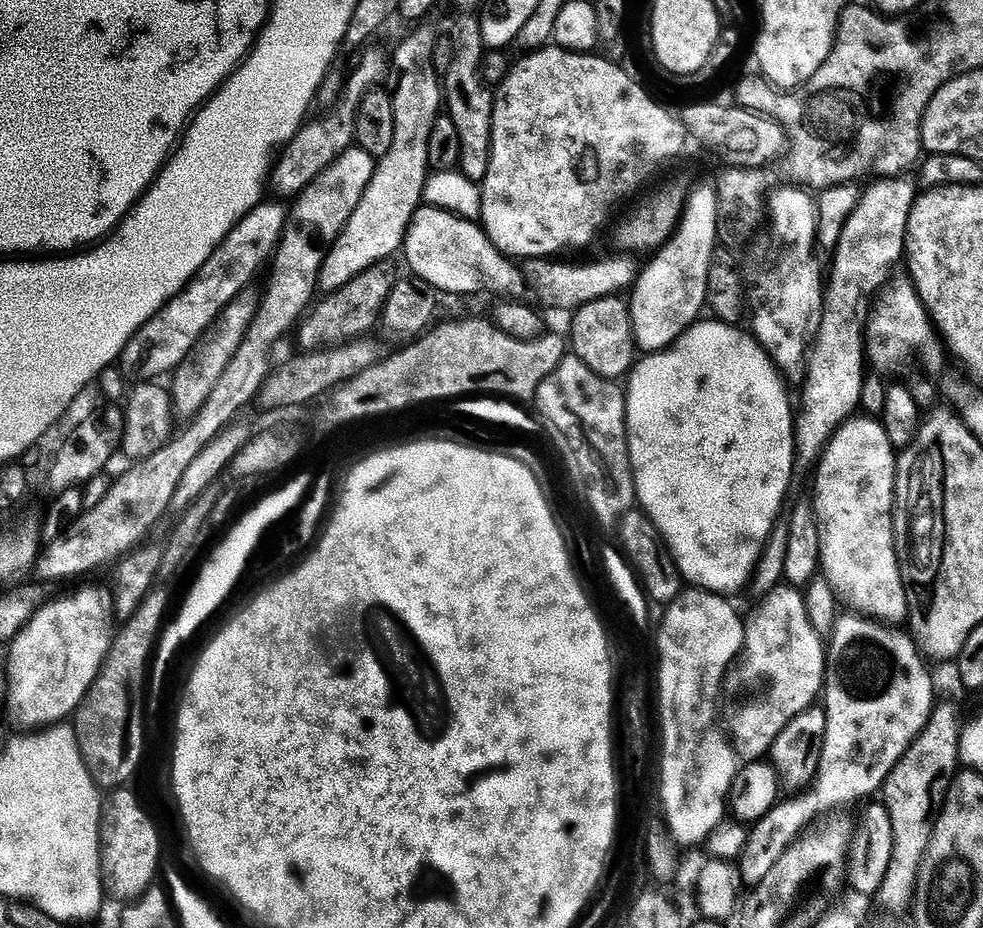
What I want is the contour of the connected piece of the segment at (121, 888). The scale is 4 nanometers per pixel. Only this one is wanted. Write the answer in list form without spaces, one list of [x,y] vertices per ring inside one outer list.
[[[117,797],[112,807],[103,805],[100,817],[100,879],[113,901],[119,896],[134,896],[152,875],[156,858],[156,838],[151,824],[144,820],[129,797]]]

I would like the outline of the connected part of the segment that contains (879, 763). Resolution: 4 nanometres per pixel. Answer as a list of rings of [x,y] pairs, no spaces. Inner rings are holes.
[[[847,615],[837,619],[826,652],[826,675],[822,689],[822,707],[828,713],[826,738],[814,785],[804,792],[808,800],[812,800],[812,812],[808,812],[808,808],[800,808],[800,820],[807,820],[808,823],[831,810],[850,806],[846,804],[854,800],[862,800],[875,792],[877,795],[894,766],[920,737],[920,731],[928,725],[934,707],[932,676],[927,668],[929,665],[925,657],[920,655],[911,635],[904,630],[889,630],[873,621]]]

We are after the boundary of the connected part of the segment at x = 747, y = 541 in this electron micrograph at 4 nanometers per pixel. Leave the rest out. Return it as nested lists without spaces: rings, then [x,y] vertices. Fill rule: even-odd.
[[[716,318],[701,319],[687,328],[676,343],[663,352],[645,355],[633,367],[626,383],[626,411],[628,414],[628,459],[632,463],[633,478],[636,484],[636,499],[639,507],[644,507],[647,519],[653,529],[659,532],[681,577],[689,585],[706,592],[729,594],[740,592],[748,584],[760,555],[764,552],[764,543],[780,516],[780,507],[784,504],[784,495],[792,484],[792,472],[796,463],[796,430],[794,427],[794,404],[788,401],[788,392],[784,389],[785,377],[765,352],[759,340],[747,331],[739,332],[739,327],[721,322]]]

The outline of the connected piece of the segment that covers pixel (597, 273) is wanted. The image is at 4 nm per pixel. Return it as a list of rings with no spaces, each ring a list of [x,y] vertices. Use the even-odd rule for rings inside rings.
[[[620,255],[624,256],[596,260],[593,264],[555,264],[557,261],[552,258],[532,258],[523,265],[522,271],[527,279],[527,287],[531,294],[533,292],[536,295],[538,303],[545,304],[548,308],[561,308],[567,314],[572,314],[584,304],[603,296],[627,293],[635,285],[638,264],[636,268],[631,255]]]

